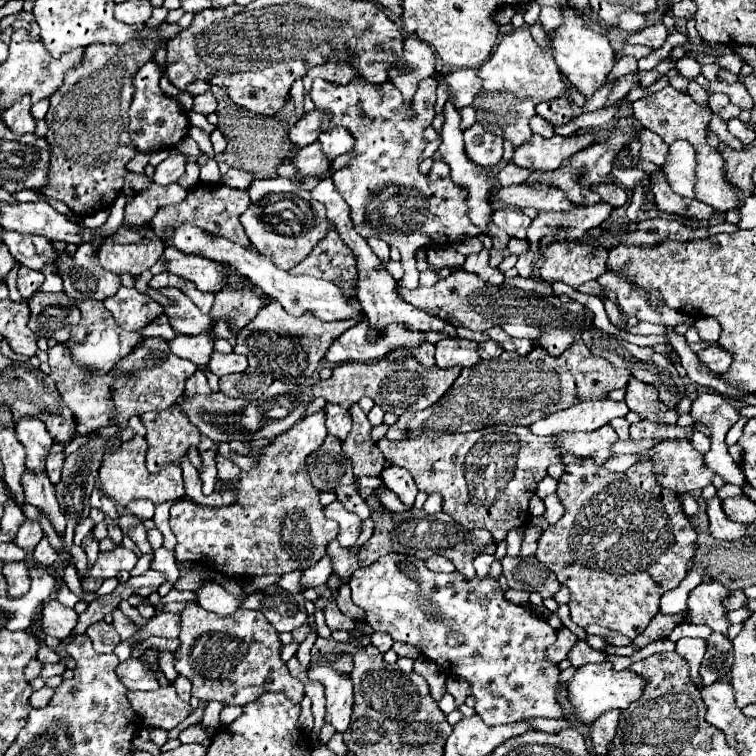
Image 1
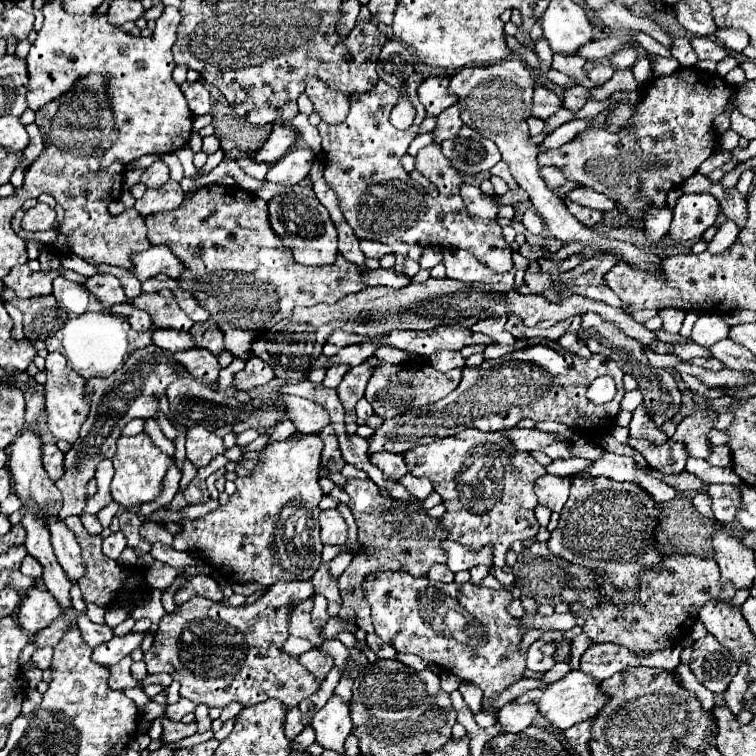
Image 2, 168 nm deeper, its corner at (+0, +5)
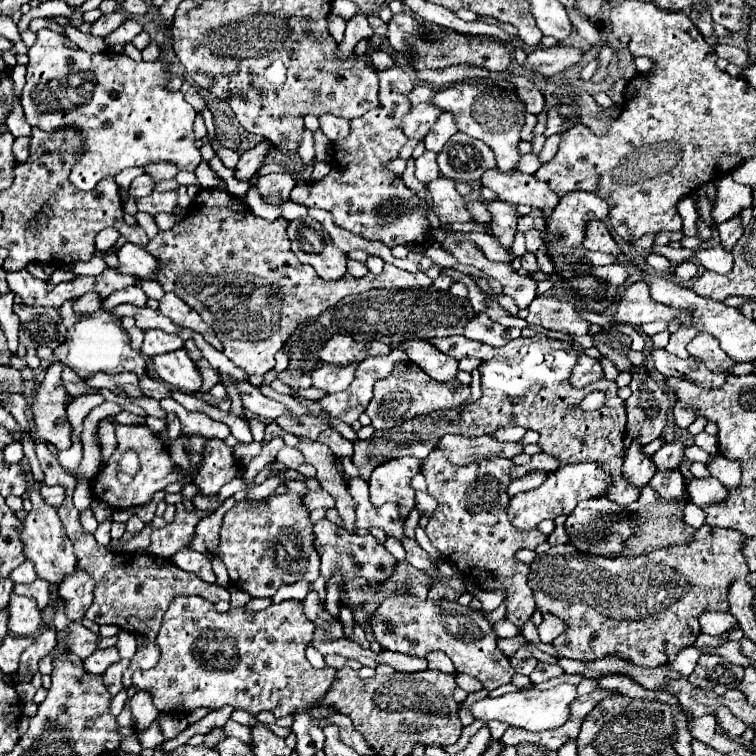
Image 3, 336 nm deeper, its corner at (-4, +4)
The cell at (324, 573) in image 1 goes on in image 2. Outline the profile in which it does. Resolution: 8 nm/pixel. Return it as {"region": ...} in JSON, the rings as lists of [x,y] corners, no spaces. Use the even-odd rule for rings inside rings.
{"region":[[[280,581],[280,583],[274,583],[274,585],[272,585],[256,603],[252,603],[252,605],[224,607],[224,605],[218,605],[218,603],[206,599],[206,597],[192,597],[192,599],[186,601],[178,611],[172,611],[172,613],[168,613],[168,615],[164,615],[164,617],[160,619],[160,625],[158,625],[158,631],[156,631],[156,637],[154,637],[154,643],[152,643],[152,647],[144,653],[144,663],[146,663],[146,667],[148,667],[148,673],[170,673],[170,675],[174,677],[174,681],[178,681],[178,683],[182,685],[182,687],[180,687],[180,695],[182,695],[182,697],[192,699],[192,701],[196,701],[196,703],[206,703],[208,707],[226,707],[226,705],[232,703],[232,701],[238,701],[238,703],[242,703],[242,705],[246,707],[246,705],[254,705],[254,703],[260,703],[260,701],[266,701],[266,699],[280,699],[280,701],[284,703],[284,707],[290,709],[290,707],[298,705],[302,699],[306,699],[306,697],[310,697],[312,693],[316,693],[318,687],[320,687],[320,683],[322,683],[320,679],[314,679],[314,677],[298,663],[296,657],[290,657],[290,655],[286,655],[286,653],[282,651],[282,643],[284,643],[286,637],[288,637],[288,611],[290,611],[290,605],[292,605],[294,601],[302,601],[302,599],[308,599],[308,597],[312,597],[312,595],[314,595],[314,585],[312,585],[312,581]]]}

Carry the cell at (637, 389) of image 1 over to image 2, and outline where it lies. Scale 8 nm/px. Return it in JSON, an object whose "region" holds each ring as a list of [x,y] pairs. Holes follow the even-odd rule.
{"region":[[[638,405],[632,413],[632,421],[630,421],[630,435],[632,437],[642,437],[650,443],[664,443],[668,437],[662,431],[662,427],[658,427],[652,417],[648,415],[648,409],[642,405]]]}

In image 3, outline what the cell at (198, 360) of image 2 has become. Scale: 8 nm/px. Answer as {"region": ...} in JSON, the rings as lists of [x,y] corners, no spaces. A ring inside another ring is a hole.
{"region":[[[184,348],[176,352],[152,356],[152,364],[160,382],[178,388],[182,392],[196,392],[196,388],[200,388],[202,384],[200,372],[196,370],[194,362],[188,358]]]}

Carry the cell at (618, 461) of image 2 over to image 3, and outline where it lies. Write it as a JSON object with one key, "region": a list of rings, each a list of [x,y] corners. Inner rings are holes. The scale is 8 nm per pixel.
{"region":[[[584,462],[584,464],[564,466],[564,468],[556,470],[556,472],[552,472],[548,476],[548,480],[540,488],[528,490],[528,492],[520,492],[520,494],[516,494],[510,500],[510,506],[508,506],[510,524],[516,526],[518,530],[532,530],[542,520],[554,520],[556,516],[562,516],[562,514],[568,516],[576,508],[578,502],[602,496],[602,492],[606,490],[608,482],[610,482],[608,474],[596,462]]]}

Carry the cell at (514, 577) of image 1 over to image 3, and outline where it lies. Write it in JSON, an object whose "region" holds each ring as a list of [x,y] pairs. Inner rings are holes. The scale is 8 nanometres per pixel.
{"region":[[[706,524],[696,530],[696,536],[692,538],[690,544],[682,544],[682,546],[668,546],[668,548],[660,548],[656,552],[644,554],[644,556],[616,556],[616,558],[606,558],[606,556],[592,556],[592,554],[584,554],[578,552],[574,546],[564,544],[564,546],[554,546],[550,548],[546,554],[536,556],[536,560],[530,564],[530,576],[528,576],[528,586],[534,590],[536,596],[536,604],[538,610],[542,612],[552,612],[554,616],[562,618],[568,626],[568,630],[560,634],[554,640],[554,646],[558,648],[562,658],[572,658],[572,660],[580,660],[580,662],[592,662],[598,658],[604,658],[606,654],[612,652],[620,652],[624,656],[628,656],[634,664],[638,666],[646,666],[646,668],[656,668],[656,666],[664,666],[668,662],[672,662],[676,658],[676,654],[686,648],[692,646],[696,642],[696,638],[700,636],[700,624],[698,618],[704,612],[730,612],[728,606],[728,588],[732,586],[732,582],[736,582],[736,578],[744,578],[748,574],[748,566],[744,564],[744,558],[740,556],[740,540],[744,540],[746,536],[740,536],[740,532],[728,532],[728,530],[720,530],[720,528],[708,528]]]}

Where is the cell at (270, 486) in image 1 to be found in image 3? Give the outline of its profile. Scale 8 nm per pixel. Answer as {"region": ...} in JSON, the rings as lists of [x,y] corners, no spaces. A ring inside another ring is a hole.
{"region":[[[286,492],[282,496],[268,496],[260,502],[238,502],[226,516],[220,528],[218,552],[228,568],[232,584],[246,590],[252,598],[272,598],[280,586],[298,580],[314,582],[320,576],[320,556],[312,548],[312,524],[306,508],[302,506],[302,496]]]}

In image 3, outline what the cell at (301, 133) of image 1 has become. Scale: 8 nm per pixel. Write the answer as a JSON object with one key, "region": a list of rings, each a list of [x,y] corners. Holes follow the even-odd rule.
{"region":[[[264,140],[264,142],[260,142],[256,148],[244,152],[244,154],[240,156],[236,168],[234,168],[234,178],[236,178],[236,180],[250,180],[250,178],[258,172],[260,164],[262,164],[262,160],[264,160],[264,154],[266,154],[266,150],[268,150],[268,146],[270,146],[270,144]]]}

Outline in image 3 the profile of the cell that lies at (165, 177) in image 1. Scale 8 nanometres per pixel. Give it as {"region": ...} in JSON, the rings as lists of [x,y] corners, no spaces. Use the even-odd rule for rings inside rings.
{"region":[[[142,174],[142,176],[138,176],[138,178],[132,180],[132,184],[130,184],[130,188],[128,188],[128,194],[138,200],[138,198],[142,198],[142,196],[152,194],[152,188],[154,188],[152,178],[150,178],[148,174]]]}

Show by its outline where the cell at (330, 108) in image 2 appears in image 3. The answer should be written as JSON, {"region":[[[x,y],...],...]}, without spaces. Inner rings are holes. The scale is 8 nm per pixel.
{"region":[[[320,116],[320,130],[330,142],[342,140],[348,136],[348,120],[340,120],[336,116]]]}

